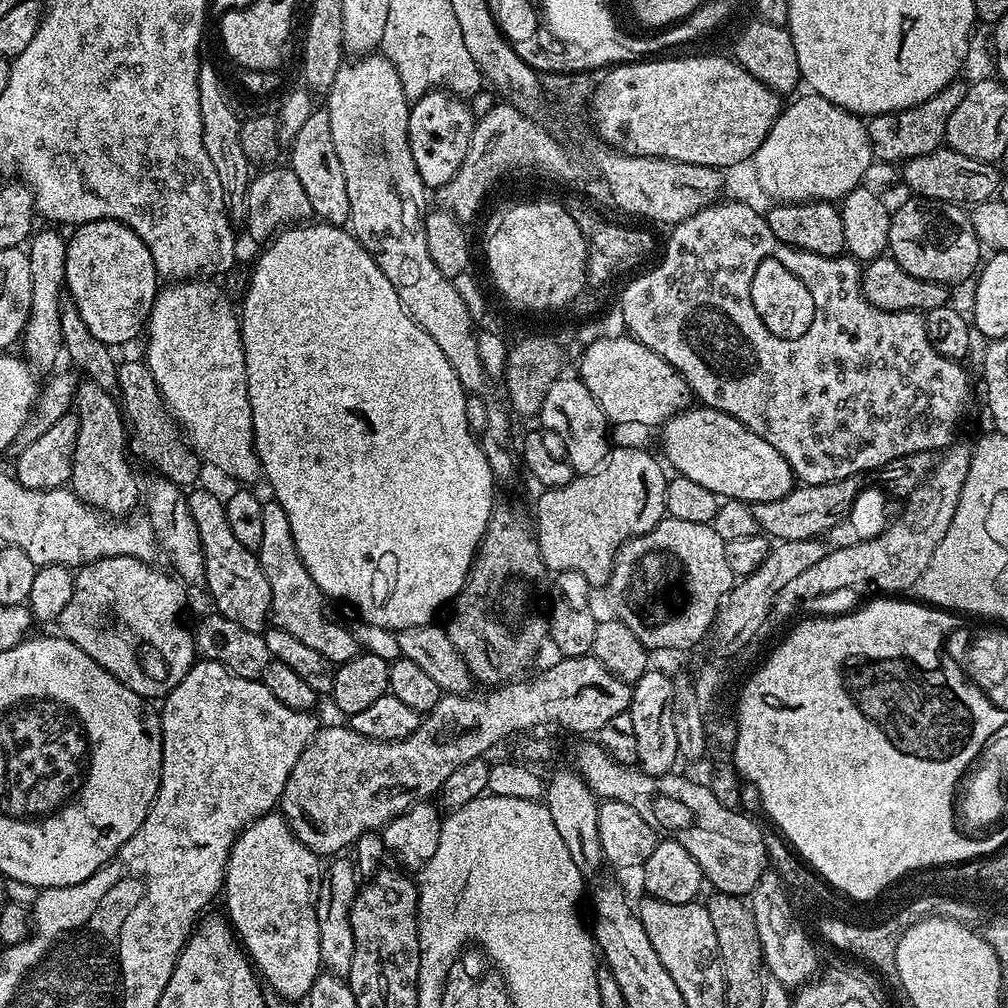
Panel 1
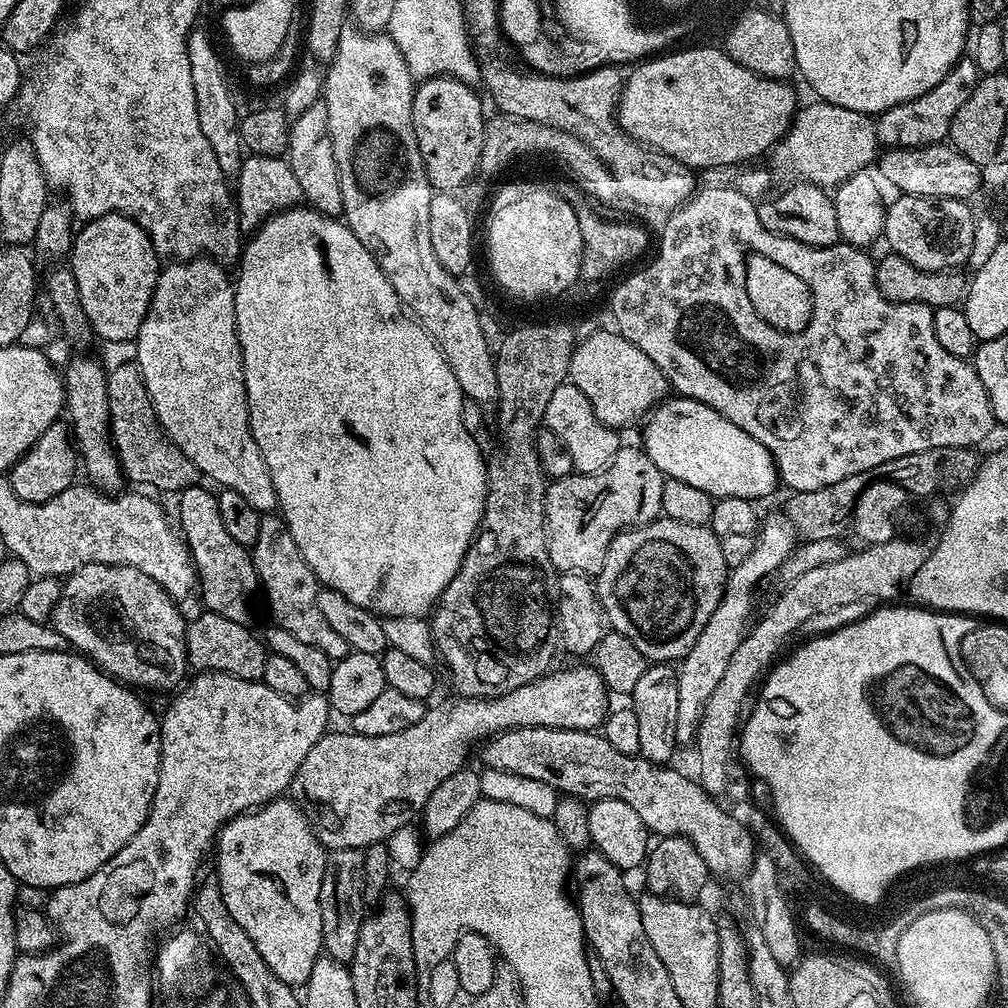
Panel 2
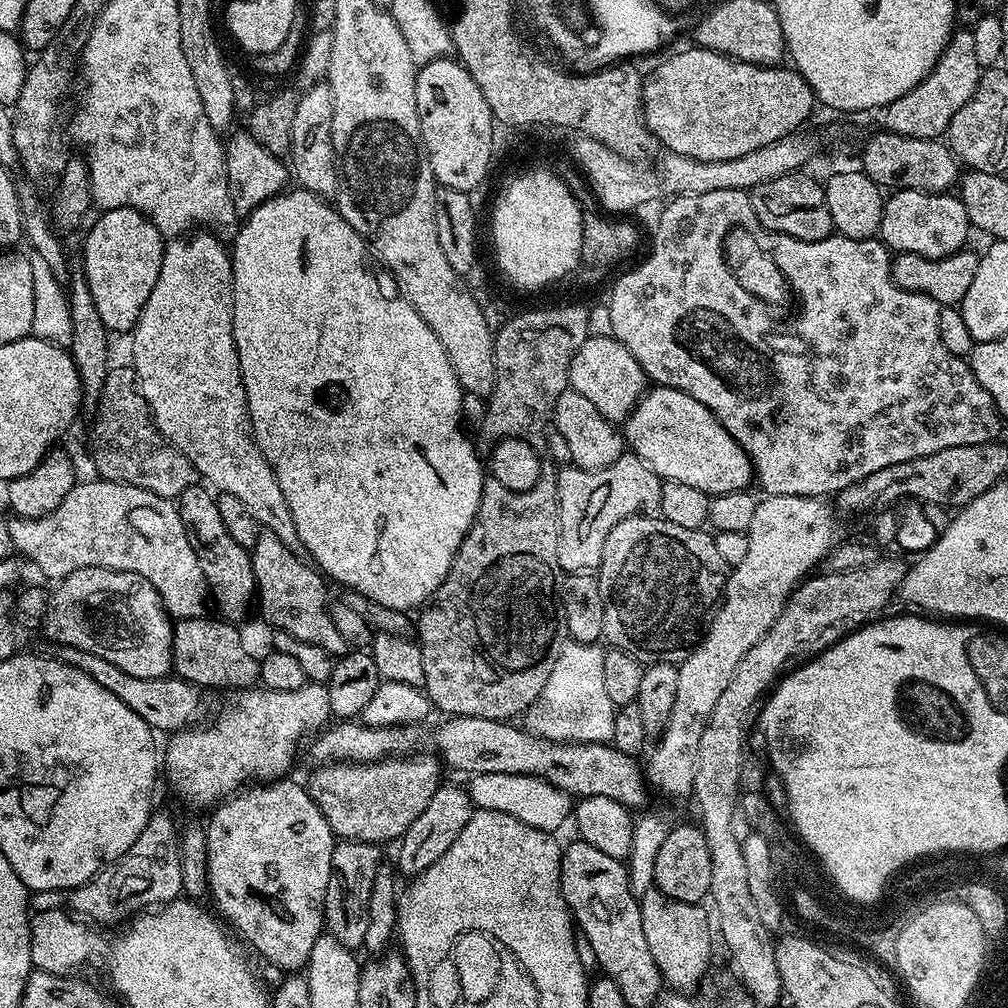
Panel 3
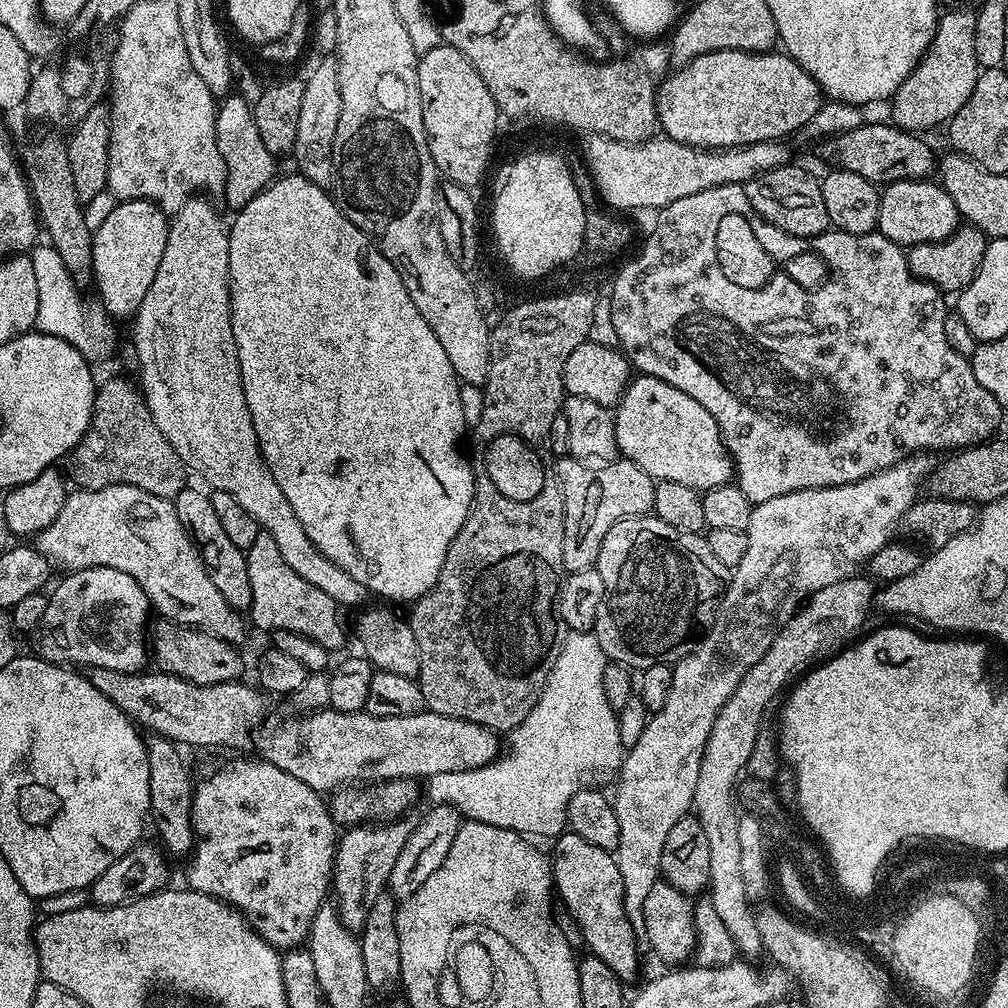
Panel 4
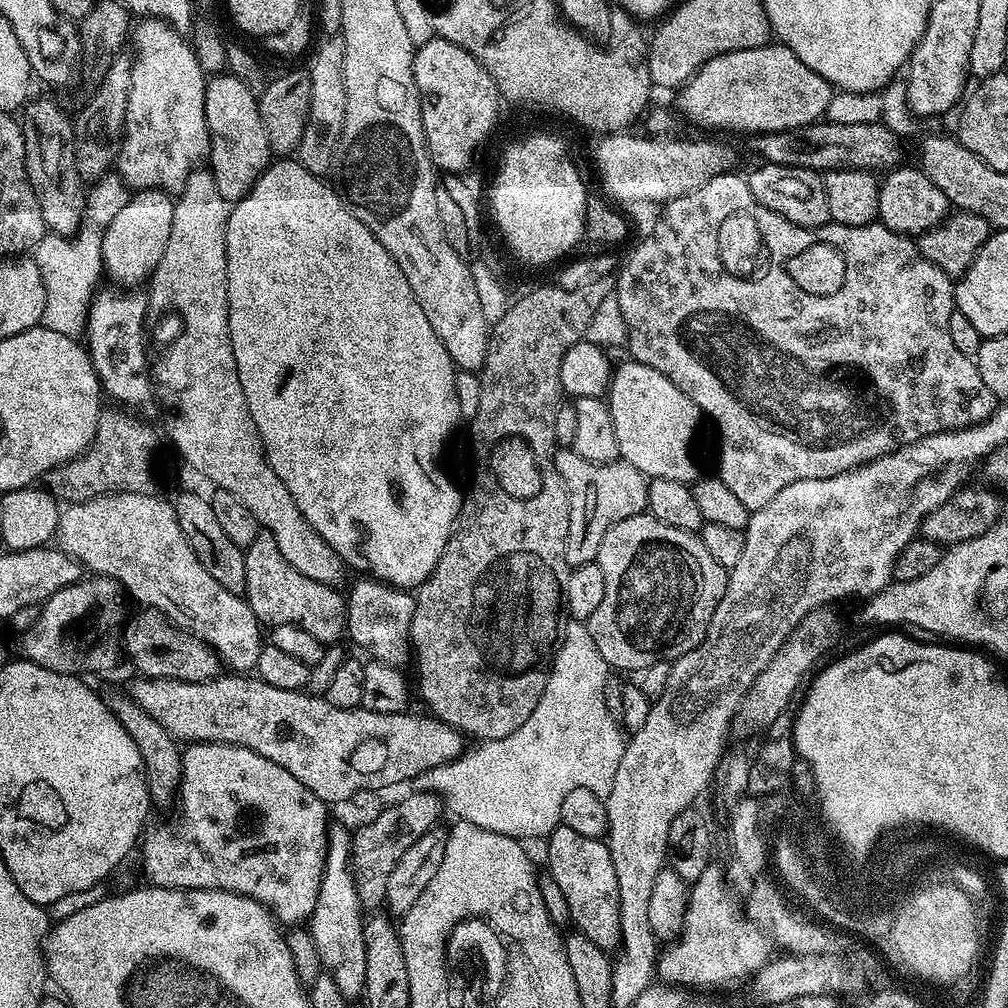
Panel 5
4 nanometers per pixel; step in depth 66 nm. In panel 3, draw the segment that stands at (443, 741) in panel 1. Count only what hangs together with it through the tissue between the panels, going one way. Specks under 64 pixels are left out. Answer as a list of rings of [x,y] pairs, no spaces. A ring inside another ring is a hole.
[[[412,754],[407,758],[385,758],[370,764],[333,762],[315,770],[306,787],[310,798],[322,810],[333,837],[365,840],[379,845],[380,840],[399,841],[404,831],[426,810],[430,798],[442,787],[442,764],[435,755]]]

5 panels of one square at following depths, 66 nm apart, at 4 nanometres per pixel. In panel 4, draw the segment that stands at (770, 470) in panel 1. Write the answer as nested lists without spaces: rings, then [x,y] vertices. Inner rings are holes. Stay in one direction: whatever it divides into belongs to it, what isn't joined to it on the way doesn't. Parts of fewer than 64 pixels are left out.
[[[636,374],[614,409],[614,419],[620,456],[637,464],[653,481],[682,482],[682,486],[707,490],[733,479],[732,457],[718,439],[710,410],[698,406],[690,394],[682,394],[682,390],[653,376]]]

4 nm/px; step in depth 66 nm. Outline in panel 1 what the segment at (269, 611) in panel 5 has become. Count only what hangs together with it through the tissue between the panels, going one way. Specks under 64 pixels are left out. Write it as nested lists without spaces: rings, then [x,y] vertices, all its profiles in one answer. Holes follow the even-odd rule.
[[[275,502],[264,504],[262,510],[262,546],[258,553],[260,565],[266,574],[266,582],[270,582],[270,598],[272,611],[270,620],[273,625],[286,634],[294,634],[306,646],[318,650],[334,666],[350,662],[350,658],[359,656],[362,649],[354,634],[347,627],[335,624],[324,609],[326,597],[320,591],[314,578],[310,578],[310,570],[302,562],[298,550],[294,546],[294,534],[290,530],[290,518],[286,518],[286,510]]]

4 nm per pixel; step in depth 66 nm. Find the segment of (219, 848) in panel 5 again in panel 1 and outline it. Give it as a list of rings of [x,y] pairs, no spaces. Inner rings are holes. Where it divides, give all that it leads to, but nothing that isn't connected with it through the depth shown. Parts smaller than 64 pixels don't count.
[[[269,814],[260,816],[257,820],[253,820],[240,837],[234,842],[234,846],[230,850],[230,858],[228,859],[228,871],[224,873],[224,886],[222,889],[223,899],[228,899],[228,912],[226,911],[227,919],[230,921],[239,941],[250,955],[251,961],[254,963],[256,970],[262,977],[263,983],[275,995],[282,996],[286,1000],[293,1002],[303,1001],[307,997],[309,990],[314,986],[314,982],[322,974],[322,965],[320,962],[320,951],[318,950],[318,918],[316,917],[316,899],[320,893],[320,878],[322,875],[322,860],[315,852],[310,849],[300,839],[292,833],[292,827],[280,814]]]

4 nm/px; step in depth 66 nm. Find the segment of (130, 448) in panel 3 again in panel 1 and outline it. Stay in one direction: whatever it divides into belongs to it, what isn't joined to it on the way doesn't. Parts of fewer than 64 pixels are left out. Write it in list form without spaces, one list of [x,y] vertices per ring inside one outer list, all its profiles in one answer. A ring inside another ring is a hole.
[[[132,360],[129,364],[121,363],[117,370],[117,388],[118,403],[123,411],[124,419],[130,425],[130,432],[136,435],[136,452],[148,464],[153,464],[157,468],[159,475],[168,479],[170,482],[179,486],[192,486],[197,483],[196,475],[202,469],[202,461],[191,447],[186,443],[181,429],[172,418],[171,412],[164,404],[164,399],[160,396],[158,386],[150,374],[147,363]]]

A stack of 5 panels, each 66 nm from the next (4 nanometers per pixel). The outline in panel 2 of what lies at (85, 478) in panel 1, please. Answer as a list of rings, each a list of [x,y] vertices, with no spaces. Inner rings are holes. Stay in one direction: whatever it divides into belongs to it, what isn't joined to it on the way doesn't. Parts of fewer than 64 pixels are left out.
[[[76,356],[68,364],[68,369],[63,369],[62,375],[66,385],[66,416],[74,429],[74,440],[78,445],[78,456],[82,461],[82,468],[88,471],[88,476],[95,487],[109,493],[116,494],[121,491],[122,473],[120,471],[120,459],[116,456],[116,450],[112,446],[112,419],[110,418],[110,406],[108,405],[108,372],[92,356]]]

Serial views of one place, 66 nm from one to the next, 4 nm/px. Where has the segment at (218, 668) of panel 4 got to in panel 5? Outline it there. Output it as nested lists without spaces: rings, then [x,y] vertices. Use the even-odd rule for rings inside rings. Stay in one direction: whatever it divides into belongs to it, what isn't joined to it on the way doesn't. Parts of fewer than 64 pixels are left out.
[[[141,607],[139,611],[124,628],[124,648],[141,677],[149,680],[206,682],[221,675],[222,661],[205,640],[199,640],[186,628],[179,628],[156,608]]]

